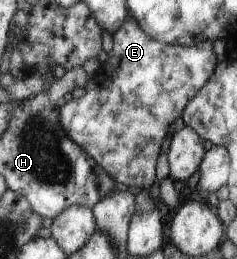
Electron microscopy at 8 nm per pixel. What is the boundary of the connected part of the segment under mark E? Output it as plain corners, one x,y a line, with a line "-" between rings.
130,16
111,36
114,44
107,53
106,62
92,74
92,78
88,78
84,96
73,97
61,107
61,123
68,138
85,150
88,156
92,156
97,164
105,167
107,176
112,176
112,180
125,188
136,191
137,188
150,188
154,184
156,160
160,156
160,148
164,148
162,144
170,124
182,116
184,106
197,96
212,77
218,58
212,50
212,41
204,41
196,46
164,44
150,38

